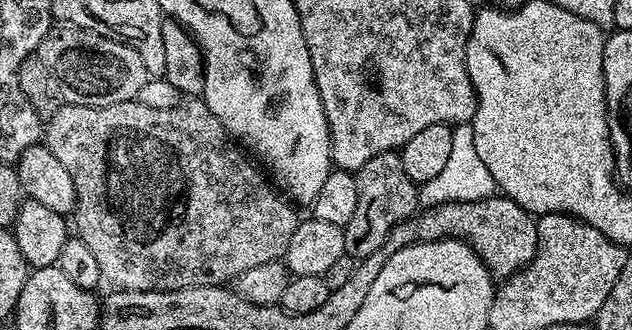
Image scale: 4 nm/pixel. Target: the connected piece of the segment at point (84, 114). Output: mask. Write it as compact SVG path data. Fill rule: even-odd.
M189 98L181 103L178 109L150 109L136 99L122 101L109 107L64 103L52 114L51 119L47 120L46 146L50 149L50 153L54 153L54 157L58 157L58 161L62 161L62 165L66 165L66 170L70 172L70 178L74 181L75 234L93 251L95 259L98 260L98 269L102 269L104 279L112 282L113 288L122 291L169 291L228 285L242 273L246 273L246 269L255 269L257 265L277 262L288 250L290 237L294 237L294 229L298 222L297 208L269 182L265 172L241 150L236 140L222 125L222 121L218 121L218 117L210 113L203 98Z

